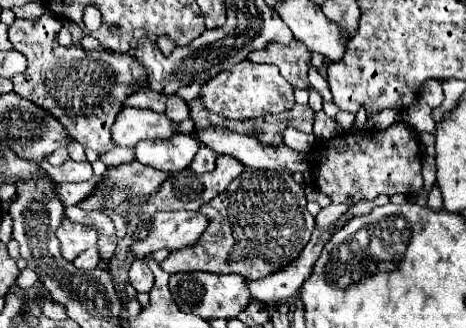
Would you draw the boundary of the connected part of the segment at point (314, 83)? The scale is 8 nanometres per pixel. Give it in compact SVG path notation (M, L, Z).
M314 66L310 68L310 86L312 86L316 92L320 92L320 96L322 96L322 100L324 100L324 102L332 102L330 88L328 88L326 80L318 74L318 70L316 70Z

